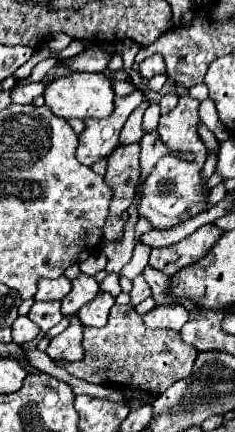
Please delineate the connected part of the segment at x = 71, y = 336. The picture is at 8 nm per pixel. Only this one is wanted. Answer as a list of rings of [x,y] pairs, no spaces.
[[[70,317],[70,327],[50,341],[50,347],[46,351],[48,357],[54,361],[80,361],[84,357],[84,349],[80,347],[80,327],[82,325],[78,317]]]

